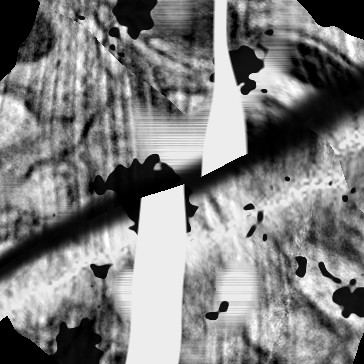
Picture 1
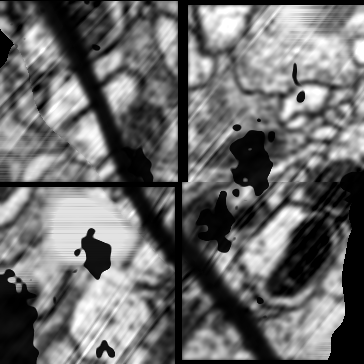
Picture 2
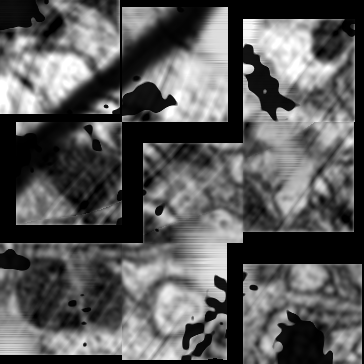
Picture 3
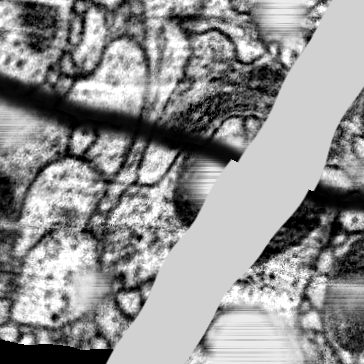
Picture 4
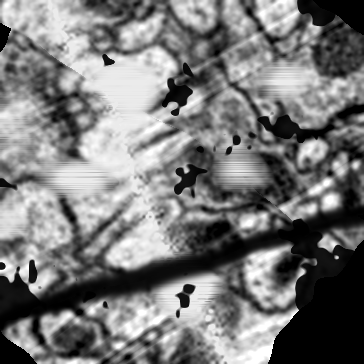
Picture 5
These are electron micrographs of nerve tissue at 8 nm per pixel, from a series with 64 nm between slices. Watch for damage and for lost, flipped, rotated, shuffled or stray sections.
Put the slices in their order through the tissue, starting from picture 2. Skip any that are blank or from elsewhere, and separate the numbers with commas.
2, 1, 5, 4, 3

